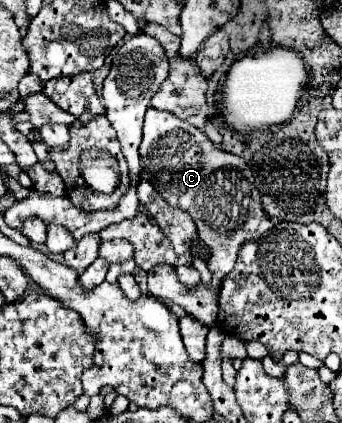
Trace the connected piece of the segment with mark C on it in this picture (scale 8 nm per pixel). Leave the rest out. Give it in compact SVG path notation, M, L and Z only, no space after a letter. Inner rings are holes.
M148 108L144 118L140 160L142 178L150 180L170 206L190 212L200 240L212 248L208 268L212 272L212 284L220 286L224 276L234 268L240 246L258 240L272 228L270 218L262 210L252 168L244 158L216 148L202 130L178 120L172 112L160 112L156 108Z

